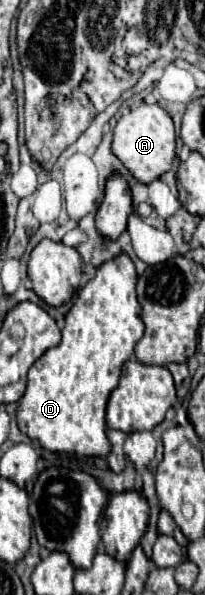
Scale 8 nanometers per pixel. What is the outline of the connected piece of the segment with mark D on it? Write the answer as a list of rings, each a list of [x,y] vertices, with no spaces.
[[[121,252],[113,260],[97,266],[95,276],[79,290],[79,296],[65,316],[59,346],[49,348],[31,368],[25,396],[17,408],[19,428],[51,452],[71,452],[81,456],[105,456],[111,450],[105,436],[105,406],[111,390],[117,386],[121,366],[133,356],[135,344],[141,340],[145,324],[141,320],[141,304],[137,300],[137,272],[131,258]]]

